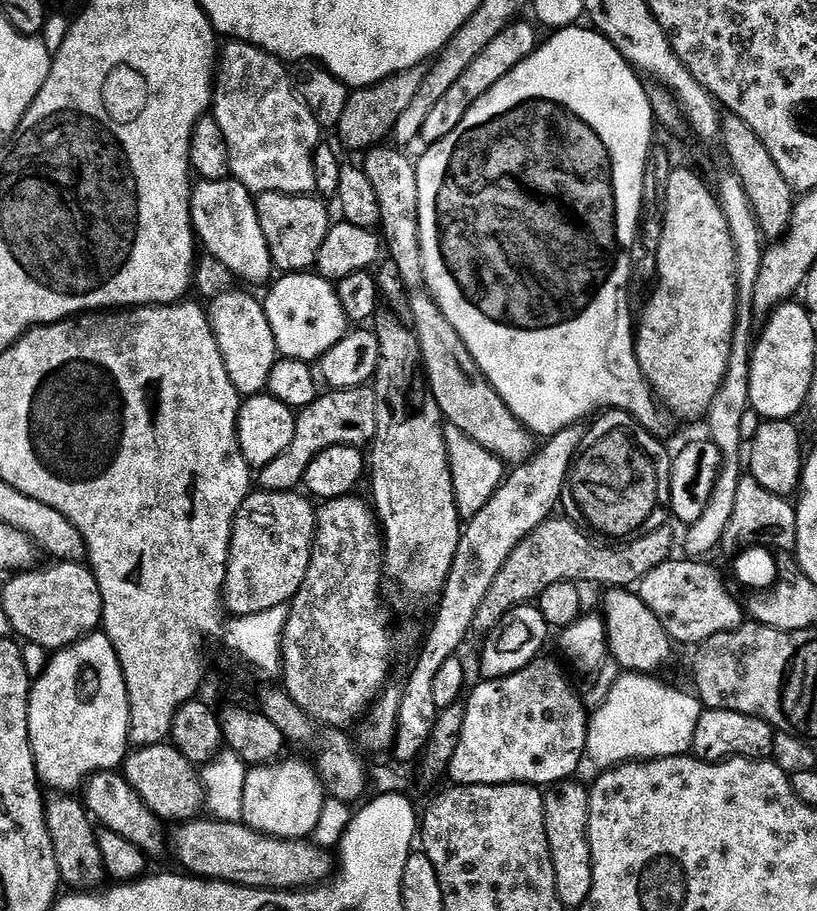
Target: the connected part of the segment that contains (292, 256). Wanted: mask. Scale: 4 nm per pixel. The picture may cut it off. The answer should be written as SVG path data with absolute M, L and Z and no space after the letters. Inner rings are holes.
M285 192L259 193L256 209L272 251L272 263L281 273L307 272L315 269L321 259L334 217L318 197L316 194L295 196Z

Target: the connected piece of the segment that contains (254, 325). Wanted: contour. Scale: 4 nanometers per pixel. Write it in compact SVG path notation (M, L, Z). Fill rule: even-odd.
M223 291L211 301L212 329L220 343L230 378L241 397L258 396L267 389L278 359L274 330L259 299L255 300L248 292L228 291Z

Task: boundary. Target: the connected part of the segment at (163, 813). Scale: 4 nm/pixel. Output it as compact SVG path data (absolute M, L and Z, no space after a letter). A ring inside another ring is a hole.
M169 743L143 745L125 759L123 775L140 797L161 820L183 822L193 819L203 809L206 797L204 783L197 767L190 763L175 745Z

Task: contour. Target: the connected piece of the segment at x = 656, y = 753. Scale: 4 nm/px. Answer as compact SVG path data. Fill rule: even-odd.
M628 672L613 683L605 703L595 709L588 730L587 755L604 764L600 766L682 756L691 749L702 711L700 697L692 692L679 692L656 679L660 678Z

